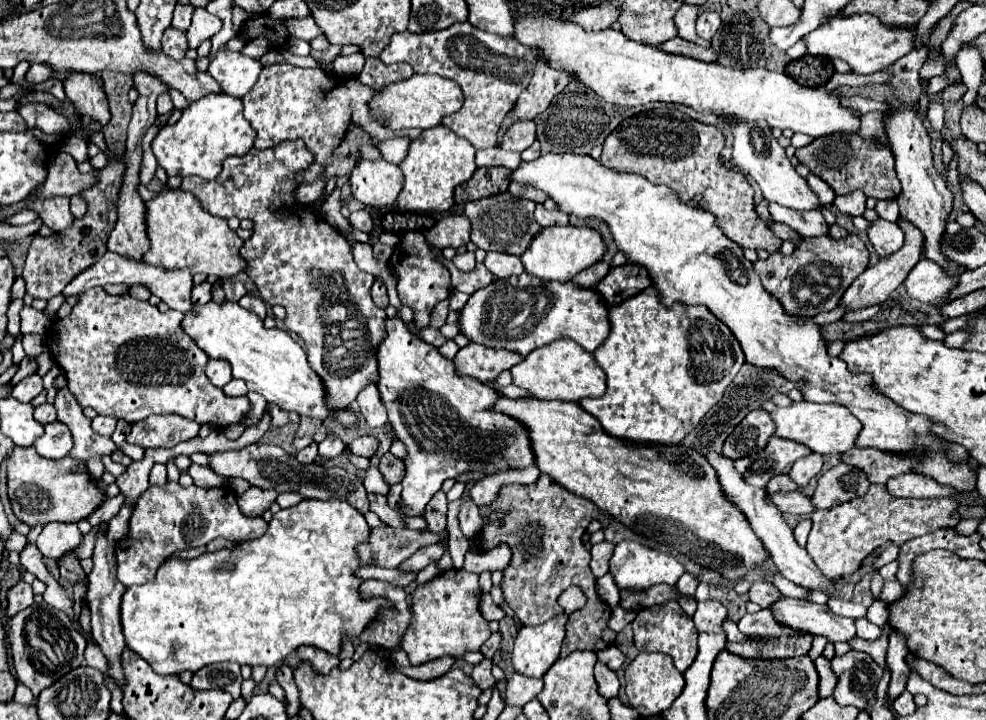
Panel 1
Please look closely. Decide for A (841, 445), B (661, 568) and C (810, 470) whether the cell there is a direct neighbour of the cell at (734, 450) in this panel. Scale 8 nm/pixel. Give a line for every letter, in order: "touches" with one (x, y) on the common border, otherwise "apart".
A: touches (773, 422)
B: apart
C: apart

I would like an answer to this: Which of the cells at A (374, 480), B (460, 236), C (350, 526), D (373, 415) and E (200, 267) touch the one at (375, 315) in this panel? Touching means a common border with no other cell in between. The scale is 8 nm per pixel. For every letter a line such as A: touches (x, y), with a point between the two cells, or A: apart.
A: apart
B: apart
C: apart
D: touches (362, 389)
E: touches (201, 205)

